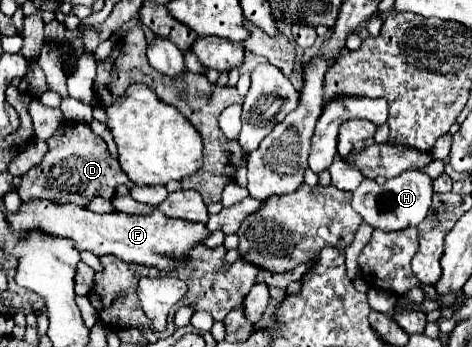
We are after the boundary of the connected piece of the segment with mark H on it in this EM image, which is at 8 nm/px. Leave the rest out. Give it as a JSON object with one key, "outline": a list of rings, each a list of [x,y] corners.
{"outline":[[[403,171],[401,175],[387,179],[383,185],[377,185],[373,179],[363,179],[361,185],[353,191],[351,207],[361,215],[363,223],[381,231],[401,231],[407,227],[417,227],[431,207],[433,185],[431,179],[421,171]]]}

